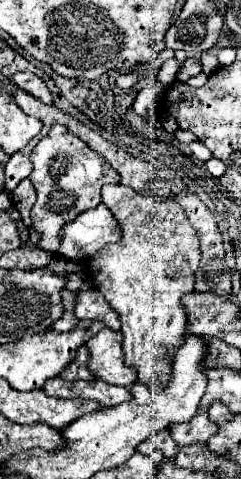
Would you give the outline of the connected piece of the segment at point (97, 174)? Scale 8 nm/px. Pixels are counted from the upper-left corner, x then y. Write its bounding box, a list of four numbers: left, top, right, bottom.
[29,125,119,253]

